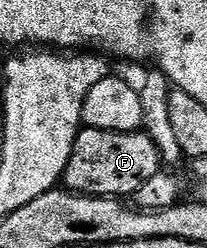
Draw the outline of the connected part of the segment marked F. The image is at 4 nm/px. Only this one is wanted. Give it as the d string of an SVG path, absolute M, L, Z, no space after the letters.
M80 129L75 137L69 164L61 179L66 189L76 194L92 194L102 198L130 199L141 184L161 173L161 159L157 144L145 132L109 132L108 130Z

